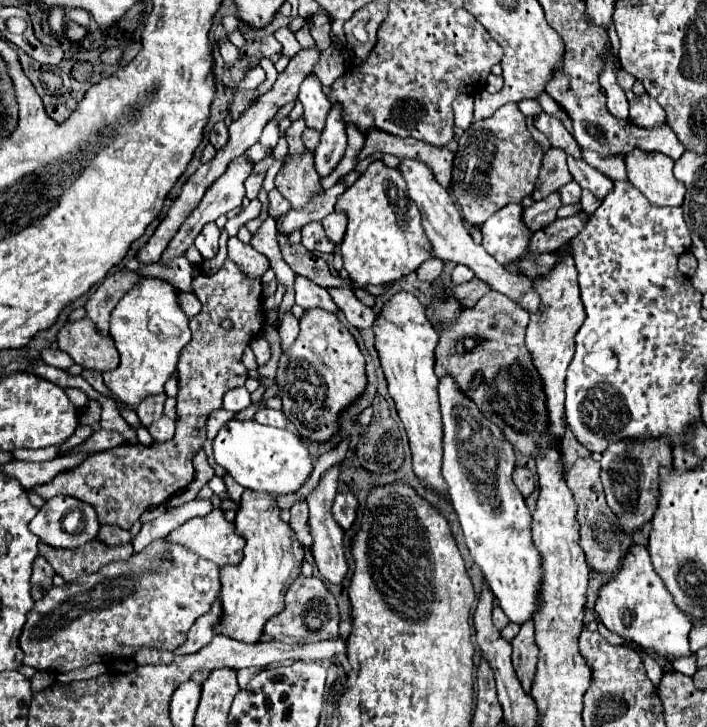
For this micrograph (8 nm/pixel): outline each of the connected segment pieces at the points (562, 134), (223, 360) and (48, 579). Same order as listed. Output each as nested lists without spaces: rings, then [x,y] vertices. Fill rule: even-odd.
[[[542,113],[540,117],[534,119],[534,125],[540,133],[544,133],[548,137],[548,141],[558,147],[558,149],[564,149],[568,155],[572,155],[574,159],[582,159],[582,149],[580,145],[576,143],[576,139],[572,137],[572,133],[552,115],[548,113]]]
[[[230,259],[224,261],[224,265],[220,267],[218,273],[214,275],[206,275],[200,273],[192,279],[192,287],[194,287],[194,295],[200,299],[202,303],[202,311],[190,319],[190,329],[192,329],[192,341],[180,351],[180,361],[178,361],[178,381],[180,381],[180,393],[176,397],[178,405],[176,411],[178,415],[178,423],[176,423],[176,435],[174,439],[166,441],[166,443],[154,443],[152,447],[144,447],[142,443],[138,445],[120,445],[120,447],[112,447],[104,453],[90,453],[80,467],[74,467],[70,471],[58,473],[52,481],[32,487],[28,491],[40,495],[42,499],[52,499],[54,495],[70,495],[76,497],[80,501],[90,503],[96,513],[98,513],[98,521],[102,525],[120,525],[124,529],[130,529],[132,523],[150,507],[158,507],[164,505],[172,495],[176,495],[178,491],[182,491],[194,477],[194,465],[192,465],[192,457],[202,449],[204,441],[206,441],[206,419],[212,411],[222,407],[222,397],[226,391],[244,385],[244,381],[248,379],[248,371],[242,365],[242,351],[246,345],[252,343],[254,337],[258,337],[266,325],[266,311],[262,305],[262,285],[260,279],[248,279],[238,267],[236,263],[232,263]],[[230,319],[232,327],[224,329],[222,321]]]
[[[38,555],[34,559],[34,571],[32,571],[32,597],[34,599],[40,599],[52,587],[52,577],[54,577],[52,565],[42,555]]]

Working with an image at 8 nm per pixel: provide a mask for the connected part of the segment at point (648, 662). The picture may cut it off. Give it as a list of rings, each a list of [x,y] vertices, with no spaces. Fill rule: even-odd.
[[[631,643],[629,644],[629,646],[630,645],[631,648],[637,651],[639,655],[642,657],[646,673],[649,679],[654,684],[654,686],[657,687],[659,682],[661,681],[662,676],[664,675],[664,672],[662,671],[661,667],[650,656],[648,656],[645,652],[640,650],[640,648],[636,644]]]

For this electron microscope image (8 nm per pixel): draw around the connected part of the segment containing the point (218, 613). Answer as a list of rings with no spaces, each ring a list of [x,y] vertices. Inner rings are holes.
[[[216,599],[212,603],[212,609],[202,615],[190,629],[188,633],[188,639],[184,643],[184,647],[178,647],[176,649],[176,655],[184,655],[184,653],[194,653],[194,651],[200,651],[204,645],[208,645],[212,641],[212,637],[216,635],[214,627],[220,623],[222,619],[222,603],[220,599]]]

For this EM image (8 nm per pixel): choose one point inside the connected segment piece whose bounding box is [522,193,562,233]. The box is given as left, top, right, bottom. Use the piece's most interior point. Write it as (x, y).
(542, 213)

